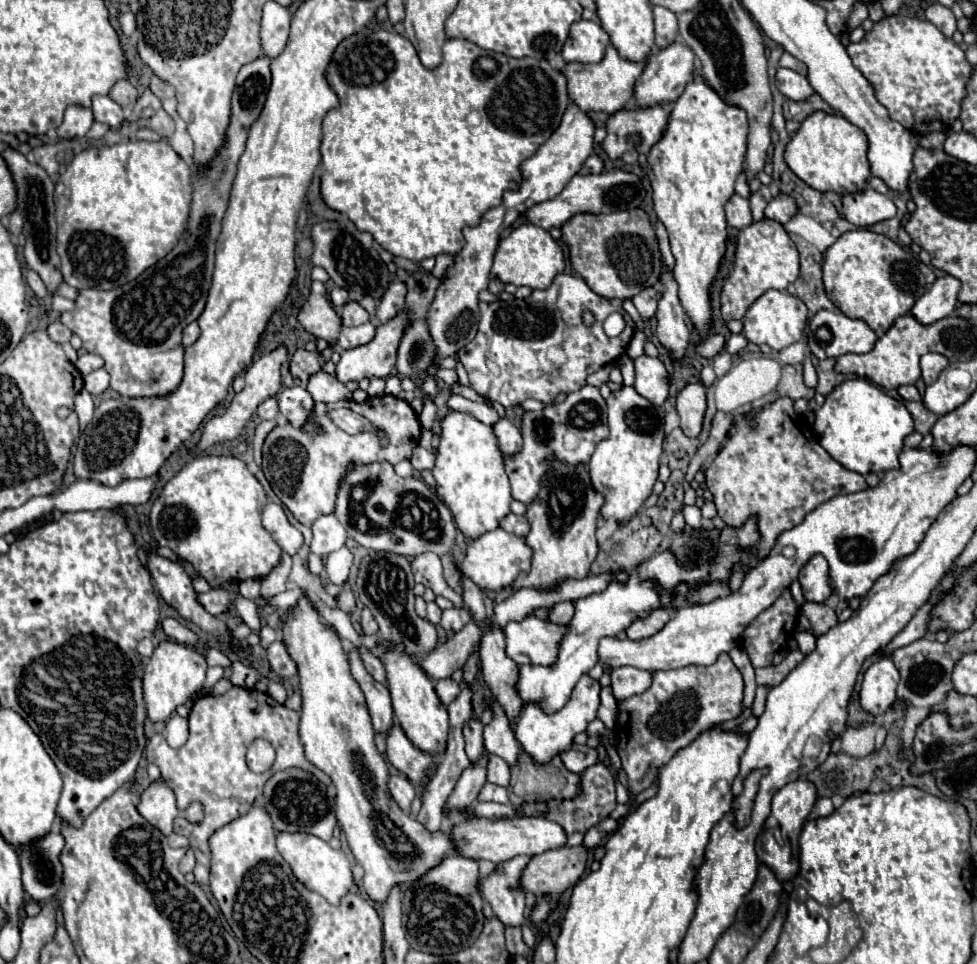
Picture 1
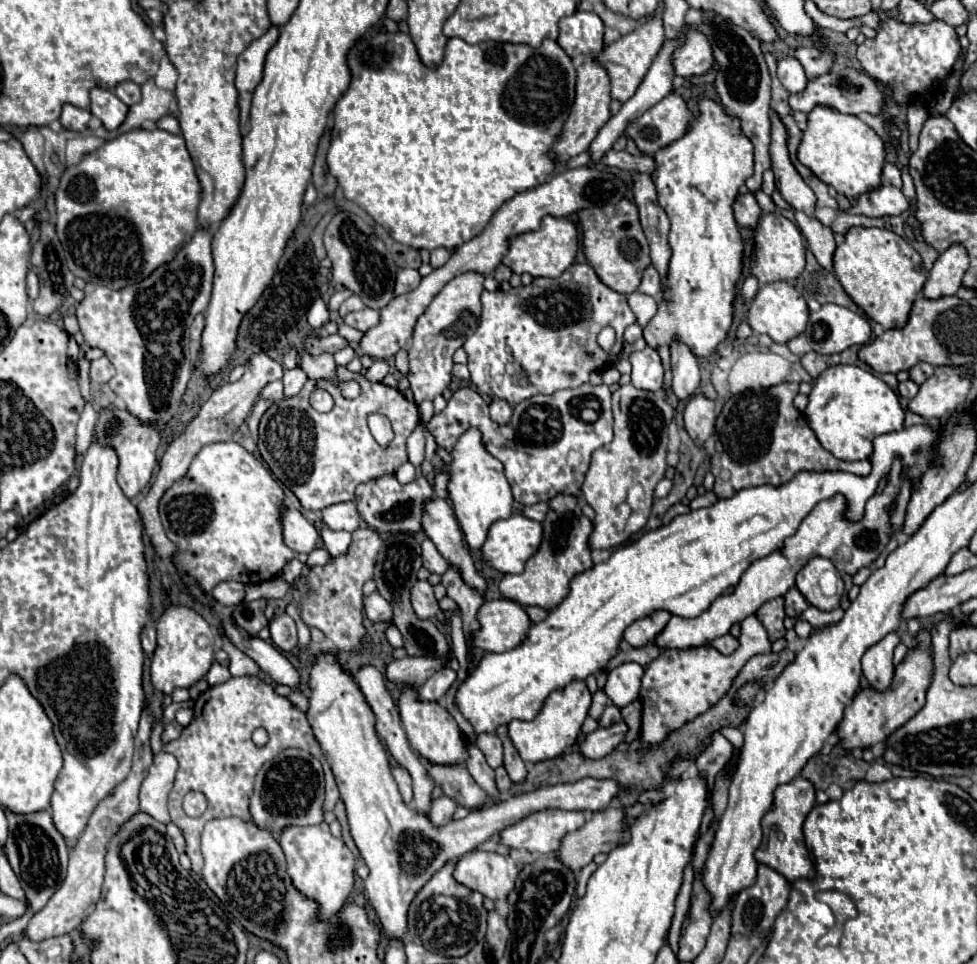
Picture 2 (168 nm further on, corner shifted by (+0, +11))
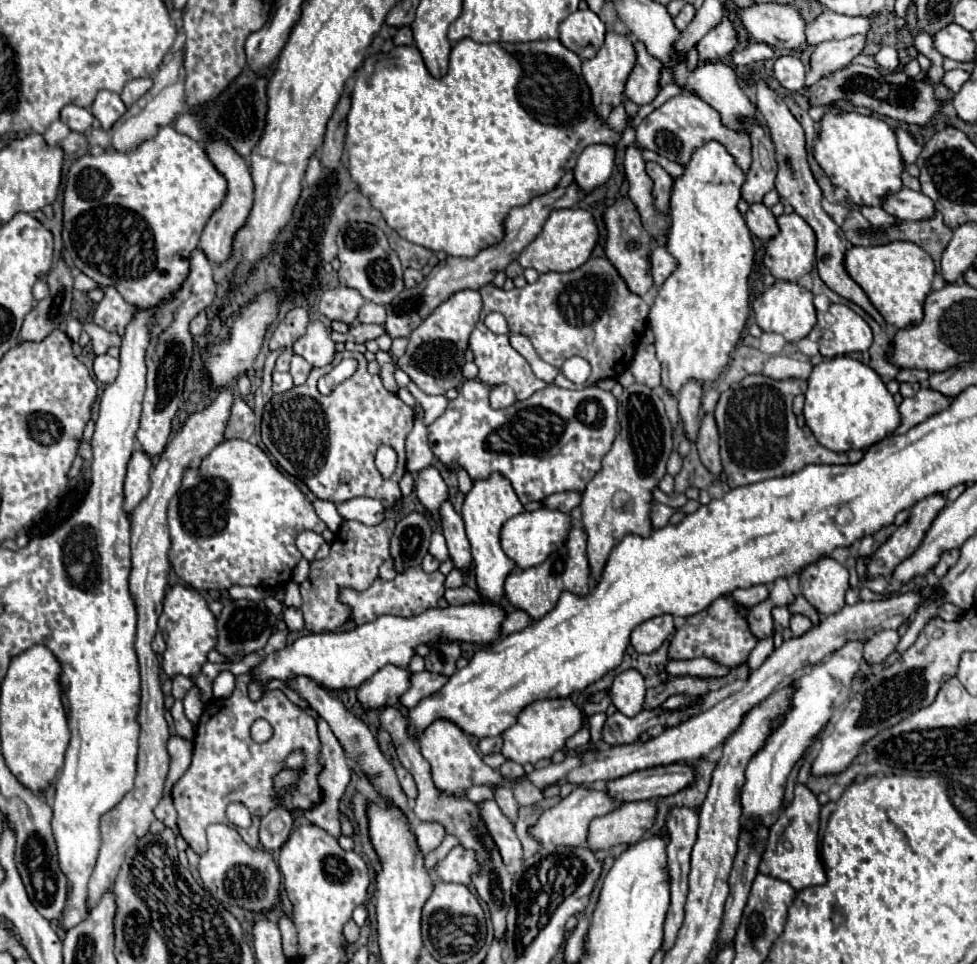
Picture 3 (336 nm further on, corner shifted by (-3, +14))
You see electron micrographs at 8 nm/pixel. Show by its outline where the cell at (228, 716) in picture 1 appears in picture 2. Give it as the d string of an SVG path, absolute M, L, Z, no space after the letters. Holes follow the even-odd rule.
M256 675L232 677L222 685L206 689L196 699L194 721L188 727L184 727L180 739L170 741L164 747L168 753L172 753L178 759L178 765L180 765L168 803L170 803L172 823L180 827L186 839L186 855L192 861L194 873L200 873L204 865L202 853L200 853L200 833L204 823L214 817L240 817L242 821L252 821L248 811L248 801L254 791L254 775L268 759L276 757L276 753L282 753L288 747L306 749L322 761L324 777L326 777L324 811L332 811L340 795L336 793L336 781L320 749L320 743L316 741L306 715L298 711L286 697L276 695L272 685L262 683ZM256 727L264 727L268 731L270 741L266 743L266 747L256 747L252 743L250 733ZM188 789L194 789L206 795L208 809L204 811L204 815L188 817L182 811L182 799L188 793Z

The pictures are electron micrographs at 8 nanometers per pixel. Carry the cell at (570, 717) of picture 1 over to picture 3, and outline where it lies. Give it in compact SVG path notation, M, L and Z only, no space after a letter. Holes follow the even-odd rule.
M547 698L547 700L537 700L533 704L529 704L517 718L517 724L513 724L511 728L507 728L503 732L503 756L507 760L513 760L513 762L519 762L519 764L537 764L539 760L549 760L557 750L563 750L565 748L565 742L567 738L571 738L575 732L581 730L581 708L577 706L577 702L573 702L571 698Z

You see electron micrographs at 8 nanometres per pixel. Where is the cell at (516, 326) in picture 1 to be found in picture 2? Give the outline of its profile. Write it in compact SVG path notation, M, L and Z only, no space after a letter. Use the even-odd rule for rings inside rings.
M574 263L560 279L546 279L546 277L538 277L534 279L532 285L522 285L518 289L508 289L508 291L482 291L482 317L480 317L480 325L474 331L472 337L468 337L464 341L464 351L468 353L468 369L470 369L470 379L476 385L476 389L488 397L498 397L498 399L506 399L508 403L516 405L528 397L534 397L538 393L542 395L552 395L558 389L568 389L568 387L580 387L582 383L588 383L588 377L592 371L602 373L608 363L610 363L610 355L616 355L622 351L622 335L626 331L628 325L636 323L636 317L626 301L626 295L612 291L610 287L606 287L596 271L592 269L592 265L584 263ZM568 281L578 281L588 285L590 289L590 305L588 305L588 289L580 287L580 285L572 285ZM604 327L614 327L616 331L616 345L612 347L610 353L602 351L596 343L596 329L604 329ZM568 361L576 361L576 373L572 373L572 377L568 377Z

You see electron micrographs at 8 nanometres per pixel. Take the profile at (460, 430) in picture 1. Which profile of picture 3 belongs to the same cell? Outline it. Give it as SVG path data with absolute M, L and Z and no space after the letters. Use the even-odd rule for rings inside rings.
M491 472L483 480L473 480L471 490L465 494L461 516L463 516L463 522L465 522L467 538L471 542L473 572L475 572L475 578L477 578L477 586L493 602L501 600L501 596L503 596L503 582L505 582L507 574L515 568L513 560L507 558L507 554L501 550L499 532L501 532L501 526L509 518L517 516L519 512L523 512L523 504L519 502L511 482L507 482L507 478L503 474L499 474L499 472Z

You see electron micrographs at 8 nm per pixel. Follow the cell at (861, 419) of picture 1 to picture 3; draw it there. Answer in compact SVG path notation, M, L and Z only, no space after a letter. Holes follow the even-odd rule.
M837 356L817 364L807 380L803 416L817 442L837 454L867 450L891 436L901 424L899 408L875 370L849 356Z

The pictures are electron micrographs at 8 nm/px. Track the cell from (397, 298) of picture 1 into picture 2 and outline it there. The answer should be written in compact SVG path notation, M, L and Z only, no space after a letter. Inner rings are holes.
M400 269L396 275L396 287L394 287L394 295L404 295L410 293L412 289L416 289L420 285L420 273L416 269Z

